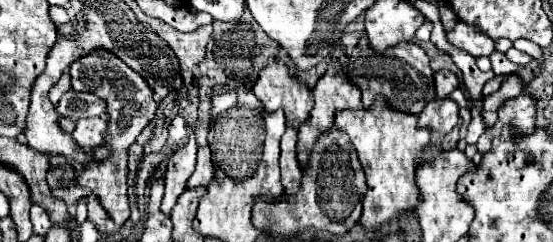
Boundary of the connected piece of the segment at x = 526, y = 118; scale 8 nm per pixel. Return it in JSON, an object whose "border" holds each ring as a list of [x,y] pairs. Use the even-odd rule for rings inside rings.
{"border":[[[521,93],[521,95],[505,101],[505,105],[501,105],[501,109],[499,109],[497,123],[491,129],[487,129],[481,135],[481,139],[477,141],[479,153],[485,153],[489,149],[491,139],[495,135],[499,135],[505,125],[513,125],[517,135],[533,133],[533,129],[535,129],[535,113],[537,113],[537,99],[533,95]]]}

